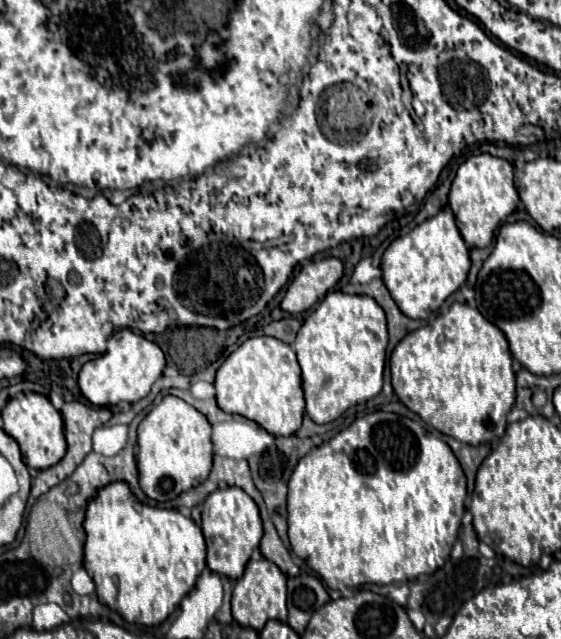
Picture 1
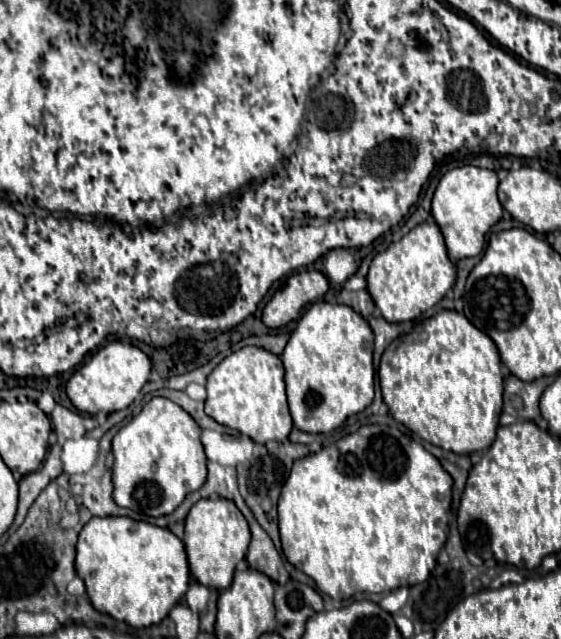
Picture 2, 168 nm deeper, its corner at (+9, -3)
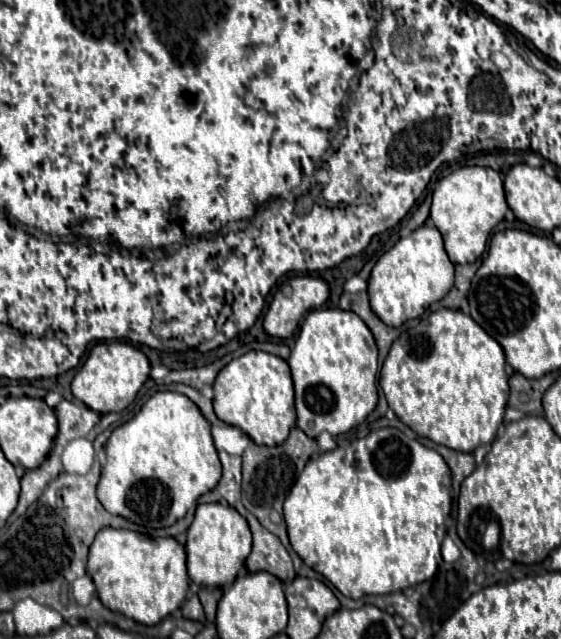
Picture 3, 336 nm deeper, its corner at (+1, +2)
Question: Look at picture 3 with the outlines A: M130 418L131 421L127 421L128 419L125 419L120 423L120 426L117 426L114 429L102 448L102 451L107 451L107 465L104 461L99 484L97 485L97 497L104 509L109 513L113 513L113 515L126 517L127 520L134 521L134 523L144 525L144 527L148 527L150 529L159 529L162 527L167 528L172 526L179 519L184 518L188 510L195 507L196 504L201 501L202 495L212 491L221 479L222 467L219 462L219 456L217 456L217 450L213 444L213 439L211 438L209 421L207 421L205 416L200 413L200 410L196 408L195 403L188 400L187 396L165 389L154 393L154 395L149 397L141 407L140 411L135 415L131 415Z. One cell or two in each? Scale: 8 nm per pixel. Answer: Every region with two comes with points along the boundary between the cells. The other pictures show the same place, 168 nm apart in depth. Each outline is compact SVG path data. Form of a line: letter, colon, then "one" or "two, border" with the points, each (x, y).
A: one

